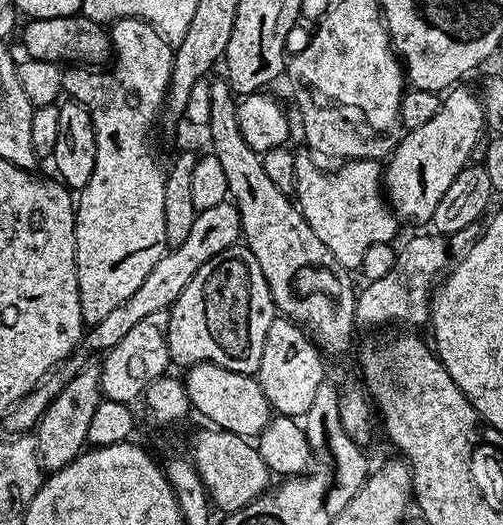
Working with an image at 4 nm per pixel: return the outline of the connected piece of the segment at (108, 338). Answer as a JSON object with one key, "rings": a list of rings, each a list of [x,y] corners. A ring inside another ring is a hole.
{"rings":[[[226,201],[211,209],[198,211],[195,225],[191,225],[191,233],[183,240],[183,245],[166,250],[155,265],[155,269],[147,273],[143,285],[139,285],[139,289],[135,289],[135,293],[131,293],[131,297],[127,297],[123,305],[111,309],[111,313],[107,313],[103,321],[92,324],[84,332],[83,347],[89,351],[104,353],[110,347],[119,345],[119,341],[123,341],[123,337],[127,337],[127,333],[131,333],[131,329],[135,329],[139,321],[143,321],[143,317],[151,313],[169,311],[179,293],[183,293],[187,281],[191,281],[191,277],[195,277],[195,273],[199,273],[199,269],[203,269],[203,265],[207,265],[207,261],[215,257],[215,253],[223,253],[223,249],[234,246],[241,238],[239,213],[232,202]]]}

